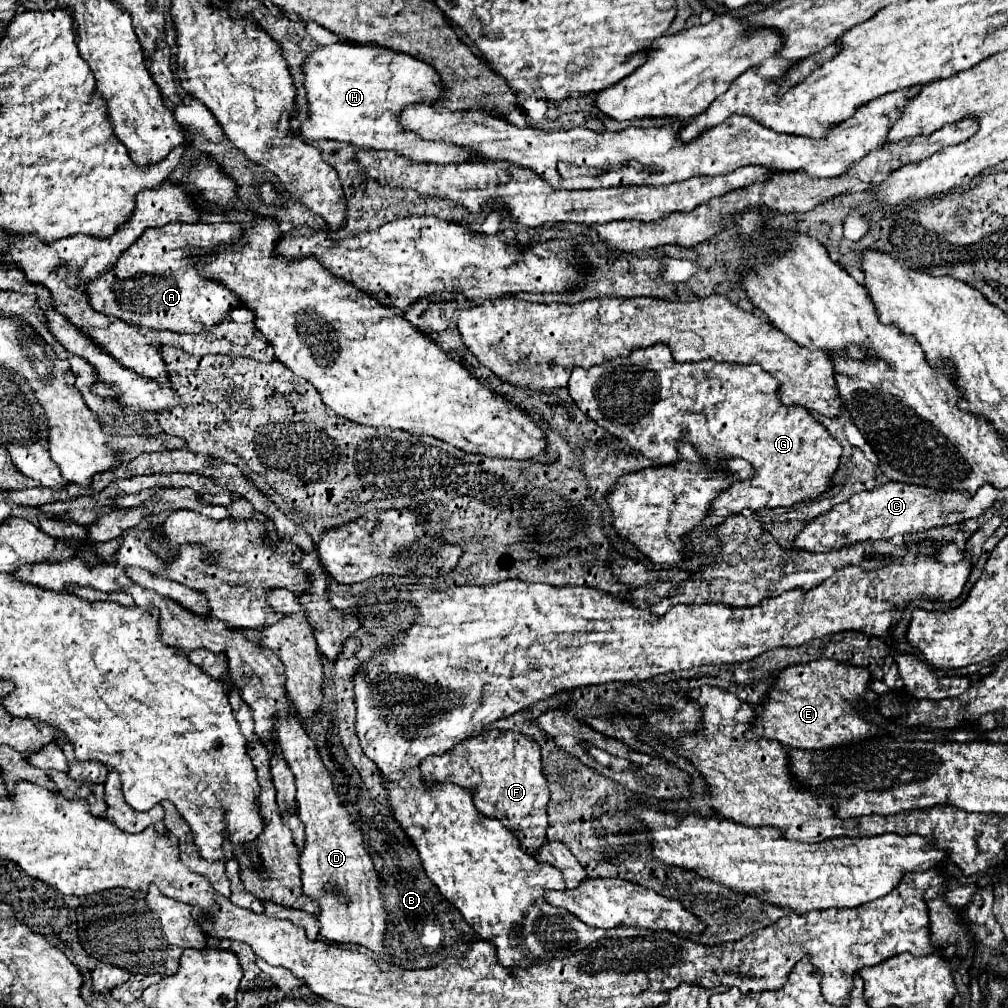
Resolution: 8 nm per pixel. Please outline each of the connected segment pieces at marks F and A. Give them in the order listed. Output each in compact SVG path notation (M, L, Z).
M500 729L484 731L456 743L444 755L426 757L420 765L422 781L456 783L476 791L474 805L486 817L500 819L520 841L526 853L536 853L546 843L548 827L548 785L542 773L540 745L522 733L506 733Z
M168 223L164 227L146 229L136 239L136 243L130 245L122 253L122 257L118 257L116 265L108 273L100 275L98 279L94 279L86 285L90 305L104 315L118 317L118 319L122 319L130 325L138 325L138 327L170 329L170 331L178 331L178 333L206 331L214 323L220 323L230 309L240 305L240 301L236 299L234 293L228 291L228 287L200 277L198 271L194 269L188 253L192 253L192 249L200 247L200 245L208 245L208 249L212 251L214 247L218 247L222 243L236 241L240 235L242 235L242 229L238 223Z

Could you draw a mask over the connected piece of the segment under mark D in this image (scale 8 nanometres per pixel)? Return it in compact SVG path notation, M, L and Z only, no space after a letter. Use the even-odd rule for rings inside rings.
M296 717L278 721L276 737L282 757L296 777L298 817L306 825L304 853L300 857L302 885L304 895L314 899L320 907L320 911L314 913L320 923L320 935L328 941L358 943L378 953L382 951L382 935L386 931L386 909L379 891L378 874L362 843L362 833L340 803L332 777L318 757L316 743L306 735L302 723ZM326 883L334 883L334 889L328 891Z

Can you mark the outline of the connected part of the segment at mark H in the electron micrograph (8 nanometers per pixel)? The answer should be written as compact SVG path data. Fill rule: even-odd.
M332 43L318 45L302 63L304 89L308 99L308 117L300 133L306 139L334 139L362 149L386 149L410 161L458 163L476 157L468 149L446 143L422 141L398 123L398 111L410 103L432 103L440 97L440 77L424 61L394 53L374 43Z

